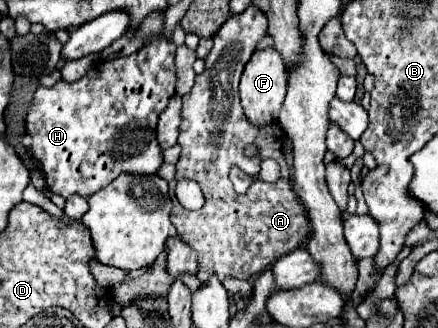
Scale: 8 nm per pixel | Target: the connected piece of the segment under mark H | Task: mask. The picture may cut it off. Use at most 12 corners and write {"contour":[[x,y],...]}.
{"contour":[[175,43],[37,87],[31,157],[69,199],[163,163]]}

